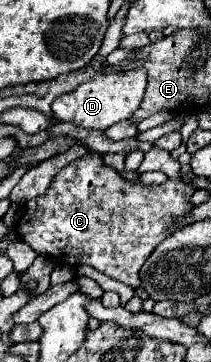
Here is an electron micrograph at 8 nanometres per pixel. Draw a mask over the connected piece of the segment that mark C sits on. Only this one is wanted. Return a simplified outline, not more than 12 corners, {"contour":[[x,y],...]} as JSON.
{"contour":[[90,152],[16,232],[132,288],[194,186],[124,180]]}

